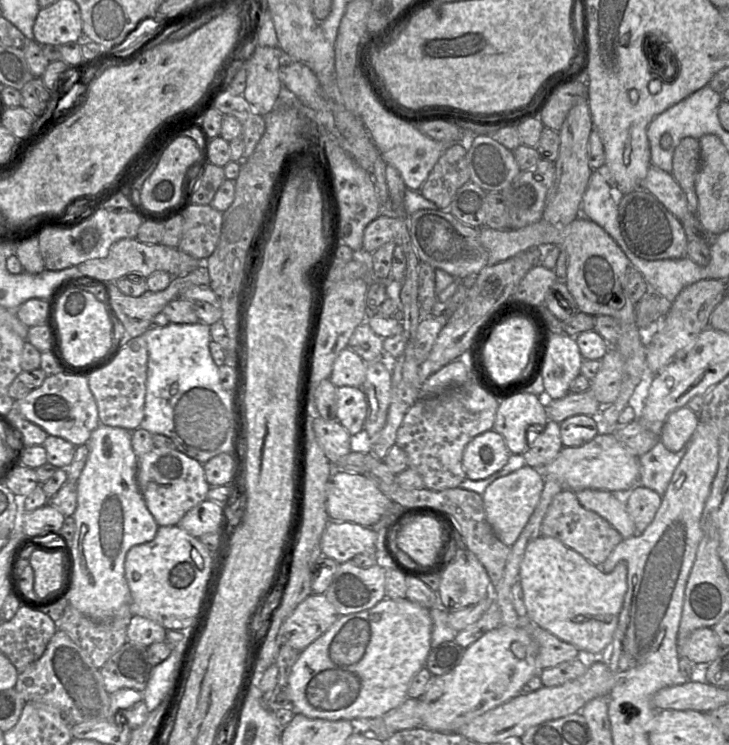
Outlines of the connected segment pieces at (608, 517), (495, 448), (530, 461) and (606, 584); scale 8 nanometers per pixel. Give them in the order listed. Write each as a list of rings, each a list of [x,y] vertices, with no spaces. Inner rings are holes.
[[[584,489],[576,492],[576,497],[583,508],[604,518],[623,539],[637,535],[636,526],[627,511],[624,495]]]
[[[495,430],[474,437],[465,446],[462,466],[466,478],[478,481],[500,471],[508,462],[510,452],[504,438]]]
[[[548,420],[543,431],[529,443],[523,456],[526,465],[542,469],[558,455],[562,448],[560,423]]]
[[[540,535],[527,545],[518,579],[530,622],[574,645],[580,652],[593,656],[607,654],[627,591],[625,561],[618,562],[611,573],[603,573],[559,540]]]

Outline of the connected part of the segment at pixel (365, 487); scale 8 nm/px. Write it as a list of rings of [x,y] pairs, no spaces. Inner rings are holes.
[[[334,470],[326,485],[326,510],[331,521],[345,521],[372,527],[391,510],[392,501],[363,474]]]

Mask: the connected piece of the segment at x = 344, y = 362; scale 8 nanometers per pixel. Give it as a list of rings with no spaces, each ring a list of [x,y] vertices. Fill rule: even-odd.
[[[343,349],[336,358],[330,381],[336,388],[361,388],[366,379],[367,363],[349,349]]]

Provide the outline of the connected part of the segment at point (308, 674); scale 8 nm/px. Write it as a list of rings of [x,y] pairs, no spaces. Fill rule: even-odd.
[[[384,598],[374,607],[358,613],[339,615],[335,623],[299,653],[287,683],[291,706],[296,714],[330,721],[364,723],[381,718],[408,698],[412,678],[425,666],[431,651],[430,609],[407,598]]]

